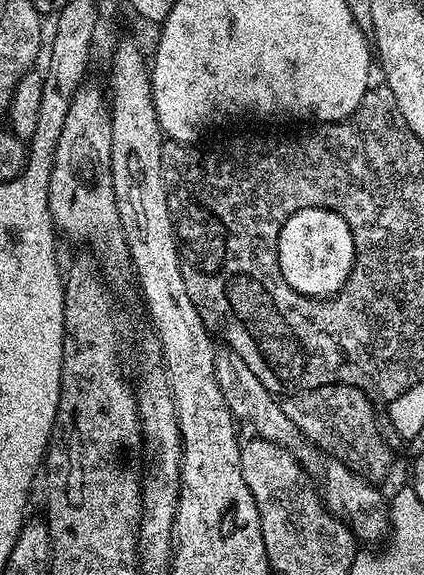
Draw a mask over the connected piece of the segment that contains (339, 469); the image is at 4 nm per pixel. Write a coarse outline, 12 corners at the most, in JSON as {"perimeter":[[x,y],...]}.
{"perimeter":[[234,350],[213,375],[234,419],[290,450],[358,541],[391,527],[366,475],[322,452]]}

